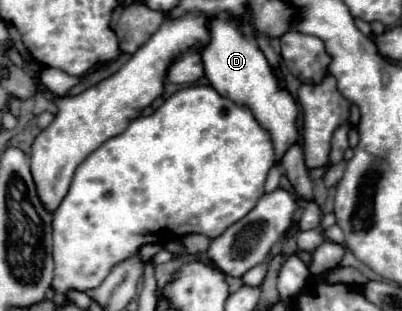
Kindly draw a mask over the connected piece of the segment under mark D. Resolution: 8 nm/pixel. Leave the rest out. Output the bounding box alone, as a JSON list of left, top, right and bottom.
[201,17,299,165]

